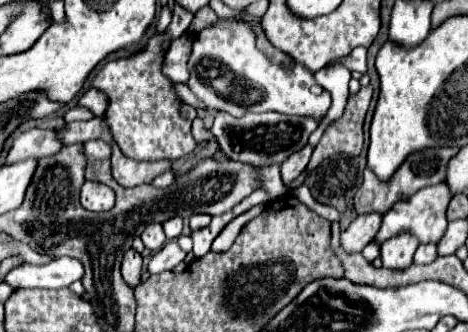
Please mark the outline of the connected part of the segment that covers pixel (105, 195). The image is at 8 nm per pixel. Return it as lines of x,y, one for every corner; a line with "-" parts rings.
84,182
82,186
82,194
80,194
80,202
86,210
92,212
104,212
110,210
114,206
114,192
112,188
108,188
106,184
100,182

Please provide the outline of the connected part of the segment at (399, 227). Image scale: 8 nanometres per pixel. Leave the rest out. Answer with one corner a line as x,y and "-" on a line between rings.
438,184
438,186
428,186
428,188
422,188
420,192
416,192
414,196
410,196
408,200
400,200
400,204
394,204
390,208
390,212
386,212
382,216
382,226
376,234
376,244
382,244
386,242
388,238
394,238
396,234
402,234
402,232
408,232
412,236
416,236
422,244
428,244
428,242
438,242
446,230
446,208
448,208
448,202
450,202
450,192
446,188
446,184

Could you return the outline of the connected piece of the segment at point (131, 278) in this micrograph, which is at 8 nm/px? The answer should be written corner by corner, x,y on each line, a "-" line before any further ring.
134,248
126,250
122,260
122,278
128,282
128,286
134,288
140,284
140,272
142,272
142,254
136,252

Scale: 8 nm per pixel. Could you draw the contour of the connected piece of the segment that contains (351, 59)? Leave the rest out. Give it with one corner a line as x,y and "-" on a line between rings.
354,48
348,56
333,60
330,64
340,63
346,66
348,70
358,70
358,72
366,72
366,48

